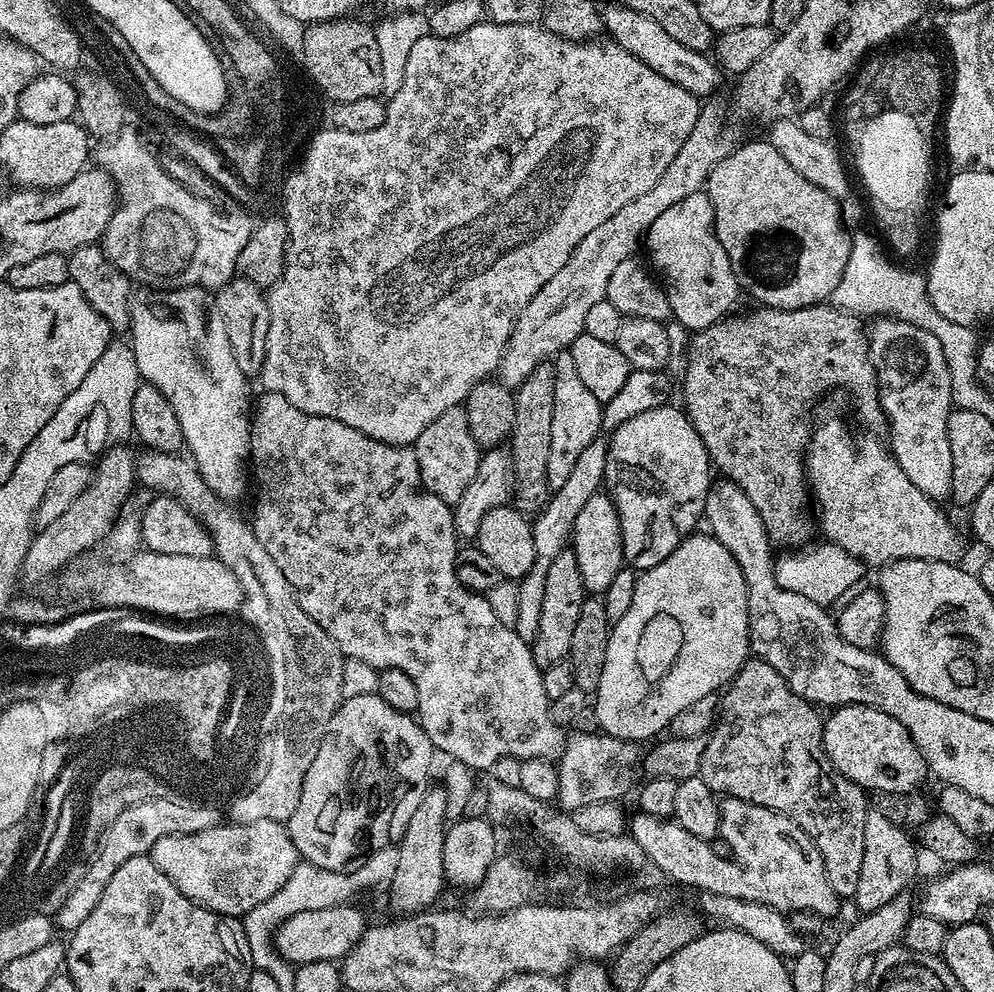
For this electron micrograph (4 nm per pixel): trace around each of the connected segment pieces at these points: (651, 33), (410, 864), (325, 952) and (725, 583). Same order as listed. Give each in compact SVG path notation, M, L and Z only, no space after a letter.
M618 2L603 5L602 28L605 33L612 35L609 36L611 43L622 46L626 54L634 54L638 62L650 66L650 70L662 74L662 78L674 82L674 86L690 90L690 94L698 98L708 98L704 96L710 95L720 84L722 69L711 55L690 50L690 46L682 46L682 42L670 38L670 34L666 34L666 30L662 30L654 18L646 18L646 14L638 14L638 10L630 10Z
M429 786L427 790L422 794L422 802L418 802L418 806L413 810L408 816L408 821L402 825L402 831L399 833L400 841L398 841L398 867L395 868L394 876L390 881L390 889L392 888L392 893L389 894L388 900L392 903L393 913L399 914L401 917L414 916L417 912L423 912L425 910L431 909L432 904L440 896L440 891L446 888L446 881L444 879L444 867L442 866L442 850L444 849L444 829L449 823L449 817L447 812L447 798L446 790L442 786Z
M355 903L328 906L325 909L302 910L275 927L274 943L281 958L293 966L306 962L331 960L339 962L362 938L366 927L364 916Z
M697 530L690 536L686 536L684 541L664 562L658 562L650 570L640 572L636 578L634 586L634 598L631 599L630 608L626 614L622 615L620 621L611 625L608 645L606 646L605 665L602 666L601 681L594 693L594 707L596 709L596 722L599 731L605 736L613 736L619 740L635 740L637 742L651 741L659 737L660 731L667 729L671 725L675 715L681 710L686 710L686 706L691 706L693 702L698 702L698 698L719 693L721 689L732 683L732 679L738 674L738 670L750 658L752 643L748 637L748 591L746 590L746 578L742 578L742 566L734 562L734 554L718 542L718 538L707 531Z

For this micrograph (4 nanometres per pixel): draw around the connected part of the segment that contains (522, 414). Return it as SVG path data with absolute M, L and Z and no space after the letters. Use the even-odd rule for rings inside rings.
M551 363L539 364L515 389L514 426L510 437L512 483L514 485L514 506L525 514L539 514L548 502L550 489L546 482L546 462L550 459L550 425L554 422L554 378L555 367Z

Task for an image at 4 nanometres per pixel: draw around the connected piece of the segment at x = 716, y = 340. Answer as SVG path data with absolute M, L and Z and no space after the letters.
M831 303L811 304L809 308L795 308L786 310L785 308L769 308L767 306L756 306L753 312L744 312L741 316L729 314L724 319L719 320L714 326L706 330L695 333L688 344L688 369L684 372L684 404L683 411L687 412L689 422L698 430L698 438L708 451L709 461L717 469L721 468L723 475L731 480L733 484L742 489L746 498L754 502L754 510L758 510L758 518L762 518L762 526L766 526L768 541L777 549L792 550L797 546L804 546L808 540L808 516L810 520L810 489L806 483L806 449L810 439L810 424L804 421L804 415L808 412L808 407L815 402L819 396L824 396L827 392L832 392L835 388L841 388L848 392L852 399L852 404L856 407L856 416L868 428L876 428L885 423L884 411L880 409L880 395L876 385L876 371L872 365L872 359L868 353L868 334L865 325L860 325L861 317L853 314L839 306Z

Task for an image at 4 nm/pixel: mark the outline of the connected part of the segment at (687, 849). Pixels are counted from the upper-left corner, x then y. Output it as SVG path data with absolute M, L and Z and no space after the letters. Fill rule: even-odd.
M723 797L718 836L730 846L731 860L718 858L709 841L694 838L690 830L682 830L682 826L671 819L659 820L657 816L641 811L635 815L630 820L634 842L642 846L647 863L653 864L676 884L697 888L700 894L722 894L726 898L758 902L785 914L796 912L816 918L834 915L842 904L841 897L830 890L818 846L814 846L810 837L780 812L766 806L754 806L754 802L742 802L742 798Z

